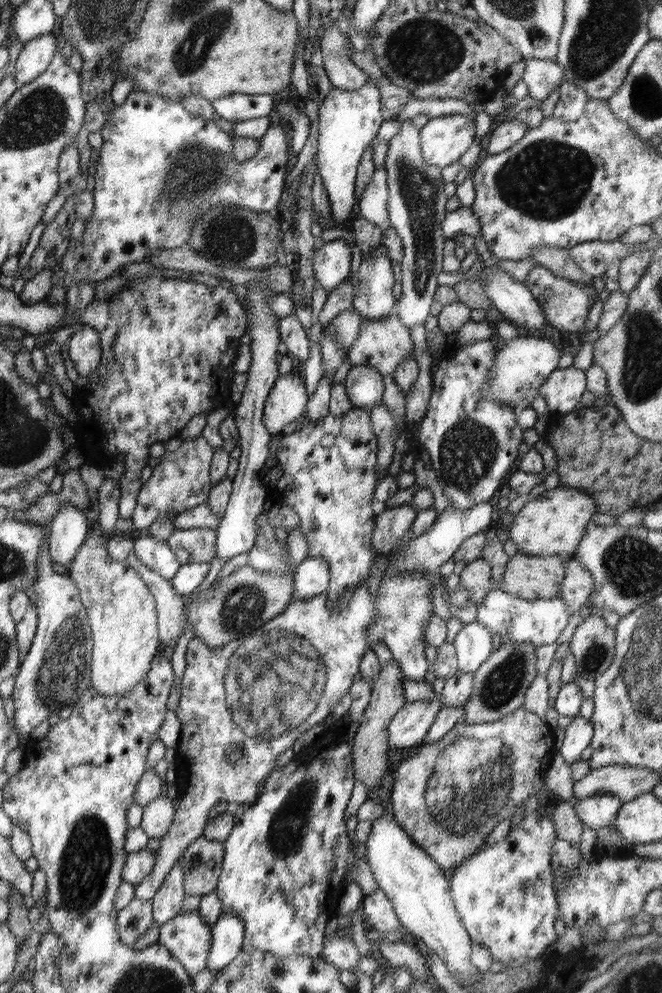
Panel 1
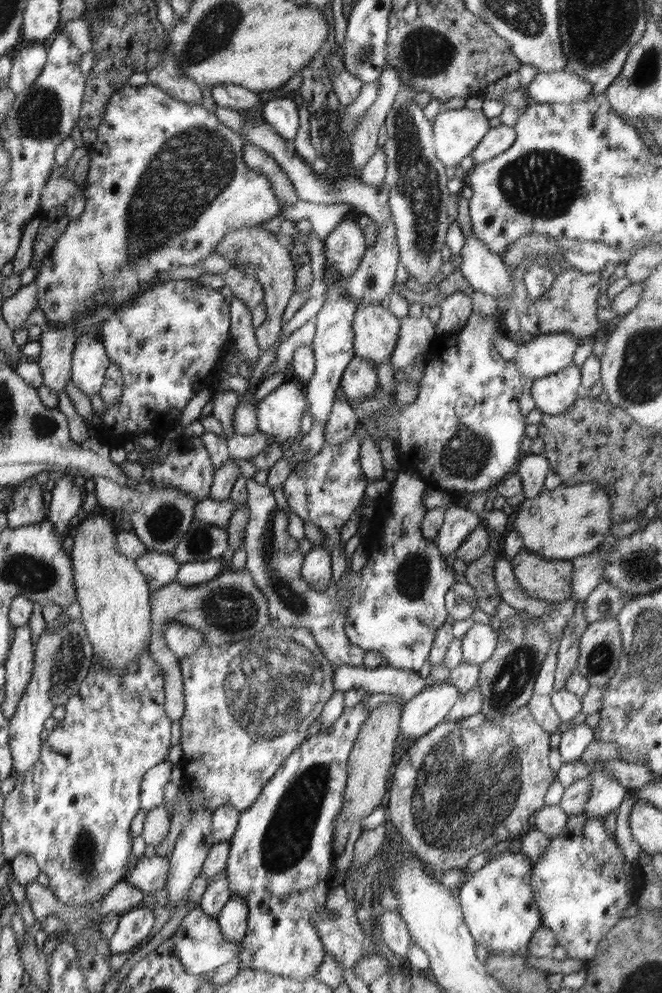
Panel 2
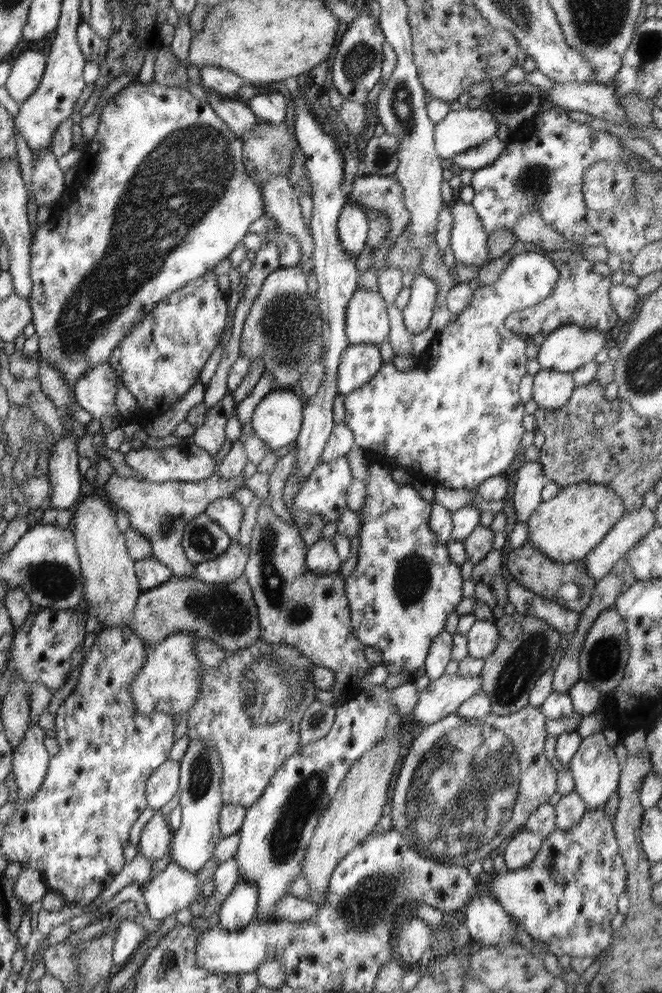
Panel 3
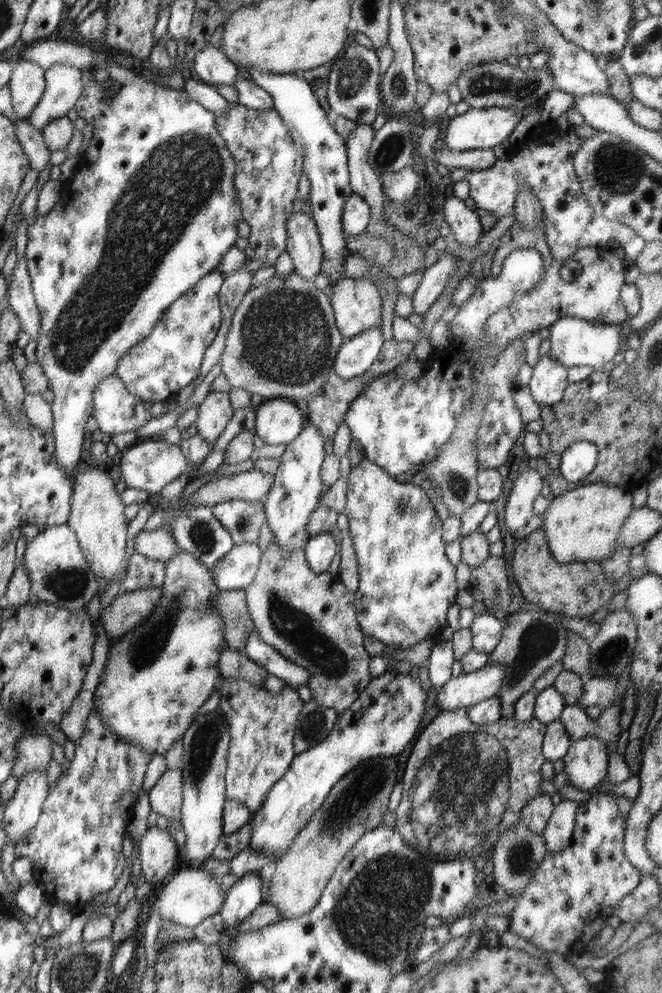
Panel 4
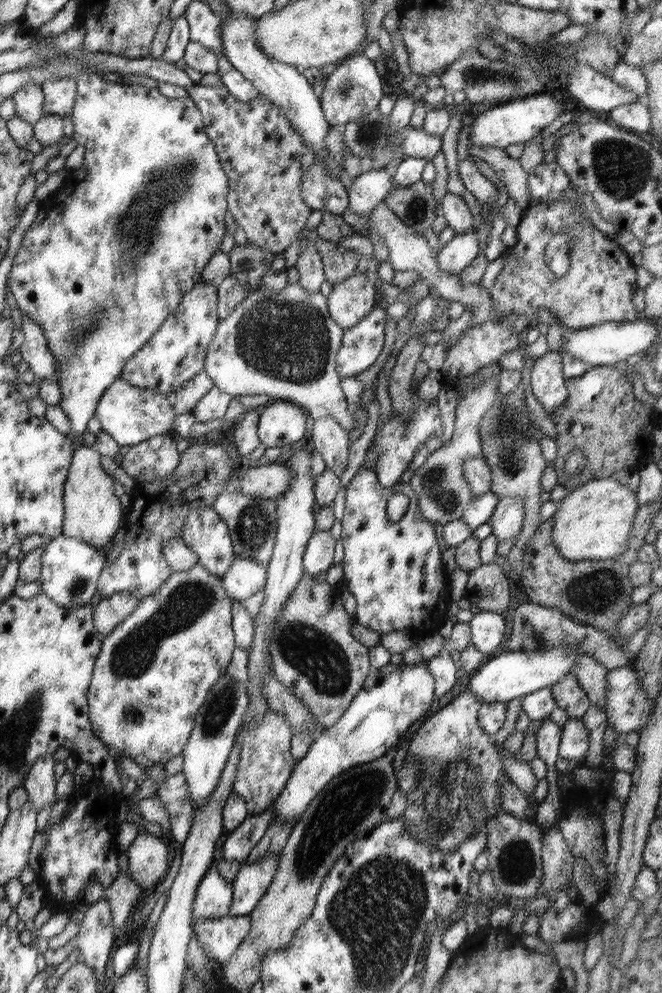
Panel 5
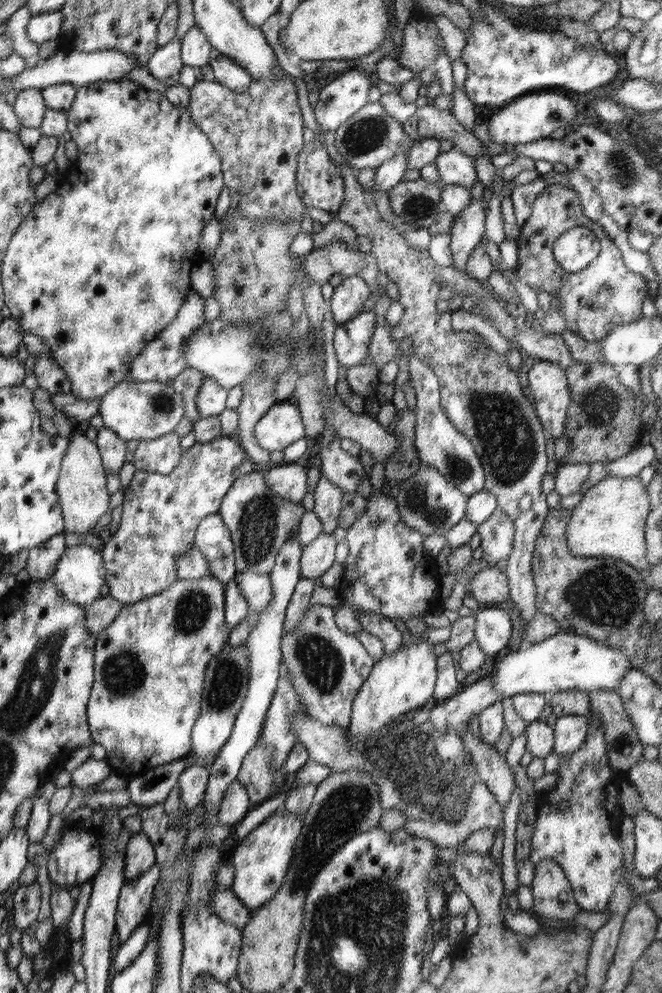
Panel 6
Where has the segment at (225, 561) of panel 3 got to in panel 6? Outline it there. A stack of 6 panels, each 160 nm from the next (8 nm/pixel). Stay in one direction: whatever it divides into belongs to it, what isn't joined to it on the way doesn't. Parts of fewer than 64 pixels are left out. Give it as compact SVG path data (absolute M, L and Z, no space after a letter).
M247 572L238 574L236 577L240 594L246 598L249 607L254 612L263 612L272 601L272 582L269 574Z

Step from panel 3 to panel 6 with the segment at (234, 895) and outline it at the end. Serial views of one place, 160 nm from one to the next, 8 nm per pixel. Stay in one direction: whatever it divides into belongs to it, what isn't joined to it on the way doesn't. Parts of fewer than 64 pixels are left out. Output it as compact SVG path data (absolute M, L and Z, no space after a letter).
M279 808L251 830L229 853L227 860L234 871L230 889L246 908L251 911L262 908L279 891L290 865L293 864L293 850L297 846L304 817L305 814L294 814Z

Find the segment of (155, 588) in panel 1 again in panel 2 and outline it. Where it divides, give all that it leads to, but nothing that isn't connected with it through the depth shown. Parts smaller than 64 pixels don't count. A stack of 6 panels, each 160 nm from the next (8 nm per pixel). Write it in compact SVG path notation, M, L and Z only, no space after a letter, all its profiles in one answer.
M169 622L163 631L168 648L178 659L188 656L191 652L196 652L201 644L207 642L199 630L179 622Z

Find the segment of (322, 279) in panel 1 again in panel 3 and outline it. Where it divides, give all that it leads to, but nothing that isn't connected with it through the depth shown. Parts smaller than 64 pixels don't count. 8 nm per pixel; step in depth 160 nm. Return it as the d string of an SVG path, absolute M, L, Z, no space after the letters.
M346 203L341 210L337 229L342 248L356 260L367 246L369 222L365 209L357 203Z

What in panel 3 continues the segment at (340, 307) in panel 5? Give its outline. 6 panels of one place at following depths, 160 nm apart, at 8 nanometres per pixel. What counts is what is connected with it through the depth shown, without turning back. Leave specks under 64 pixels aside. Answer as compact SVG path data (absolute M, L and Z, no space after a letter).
M358 287L346 305L345 333L350 345L376 345L380 348L382 342L389 336L389 316L387 304L379 291Z

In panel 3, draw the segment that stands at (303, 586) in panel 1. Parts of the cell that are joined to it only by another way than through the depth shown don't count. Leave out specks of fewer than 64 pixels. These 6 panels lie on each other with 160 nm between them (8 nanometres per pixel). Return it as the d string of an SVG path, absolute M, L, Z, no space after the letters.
M318 539L307 547L306 566L318 576L333 576L342 565L331 539Z

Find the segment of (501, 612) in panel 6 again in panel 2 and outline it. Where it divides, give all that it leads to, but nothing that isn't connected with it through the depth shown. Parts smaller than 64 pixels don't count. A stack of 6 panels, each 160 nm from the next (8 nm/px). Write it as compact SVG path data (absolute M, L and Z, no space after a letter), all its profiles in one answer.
M475 622L461 638L464 661L470 664L484 664L497 647L497 632L489 624Z

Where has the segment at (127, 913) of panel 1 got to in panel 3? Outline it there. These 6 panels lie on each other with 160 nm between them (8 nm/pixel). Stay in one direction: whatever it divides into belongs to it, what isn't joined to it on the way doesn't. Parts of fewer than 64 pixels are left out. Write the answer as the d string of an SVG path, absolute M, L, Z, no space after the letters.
M122 919L117 924L117 930L114 932L114 949L112 959L114 965L126 965L132 954L140 948L144 940L148 938L146 930L131 919Z

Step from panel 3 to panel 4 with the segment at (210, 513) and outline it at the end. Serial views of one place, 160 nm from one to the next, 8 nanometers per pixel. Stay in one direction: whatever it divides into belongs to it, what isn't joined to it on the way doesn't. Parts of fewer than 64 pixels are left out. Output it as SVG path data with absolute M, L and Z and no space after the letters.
M228 500L212 507L214 517L230 532L235 546L243 542L258 542L260 527L266 523L266 514L255 503Z

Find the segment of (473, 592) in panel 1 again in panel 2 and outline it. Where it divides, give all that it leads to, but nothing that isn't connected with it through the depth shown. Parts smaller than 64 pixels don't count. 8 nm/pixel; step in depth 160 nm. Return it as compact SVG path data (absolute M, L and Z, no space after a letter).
M486 552L480 558L468 563L464 576L470 584L478 600L478 608L491 617L497 614L497 606L502 602L496 582L494 581L494 565L496 552Z

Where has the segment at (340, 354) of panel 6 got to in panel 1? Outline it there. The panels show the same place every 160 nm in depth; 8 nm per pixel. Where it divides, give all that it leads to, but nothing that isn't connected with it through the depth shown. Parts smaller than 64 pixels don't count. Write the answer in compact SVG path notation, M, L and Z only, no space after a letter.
M352 365L343 384L354 407L370 410L383 403L383 374L366 365Z

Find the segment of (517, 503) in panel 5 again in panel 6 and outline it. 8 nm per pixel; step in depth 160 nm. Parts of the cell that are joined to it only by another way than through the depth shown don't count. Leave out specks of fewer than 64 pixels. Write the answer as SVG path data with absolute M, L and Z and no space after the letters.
M496 511L484 522L477 526L477 534L481 537L480 548L488 566L495 566L499 560L506 560L513 551L515 527L512 520L504 511Z

